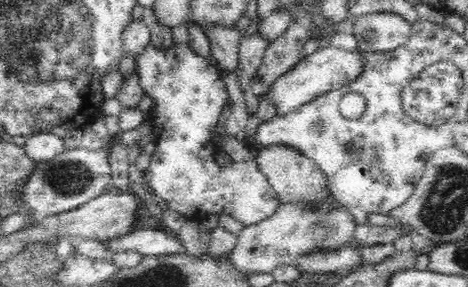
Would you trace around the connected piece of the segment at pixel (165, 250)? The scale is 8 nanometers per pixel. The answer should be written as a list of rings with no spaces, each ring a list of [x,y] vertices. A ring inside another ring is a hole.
[[[163,227],[139,229],[132,235],[126,235],[110,242],[112,252],[136,250],[144,255],[186,255],[186,243],[180,235]]]

